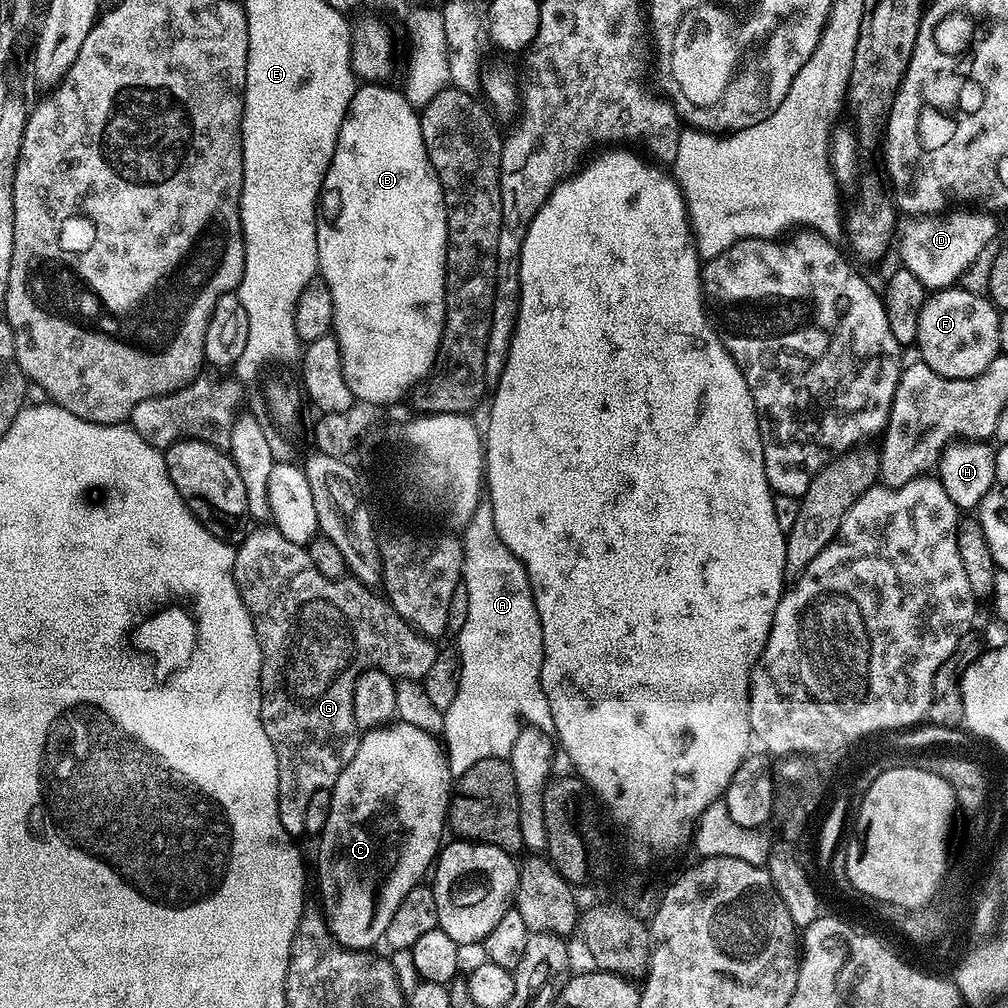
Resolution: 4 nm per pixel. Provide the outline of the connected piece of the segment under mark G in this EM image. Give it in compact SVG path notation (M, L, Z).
M256 526L245 536L243 542L236 548L234 578L236 579L242 602L254 622L254 630L262 650L262 670L260 671L262 703L260 717L266 730L266 738L270 738L270 742L274 746L274 754L278 758L278 822L282 822L282 827L285 828L286 834L290 834L294 838L300 838L300 836L303 837L305 835L306 802L310 802L310 797L317 790L332 789L336 785L338 774L342 774L342 770L350 762L350 758L354 758L354 754L360 745L361 733L354 722L354 682L356 679L368 668L381 668L393 678L423 681L427 671L430 670L430 666L434 665L438 648L437 645L432 645L435 643L425 636L423 632L416 631L408 621L403 620L379 591L373 590L367 584L361 584L355 578L331 580L322 574L318 574L318 570L314 570L314 562L310 562L310 554L307 547L282 538L282 534L275 526Z

